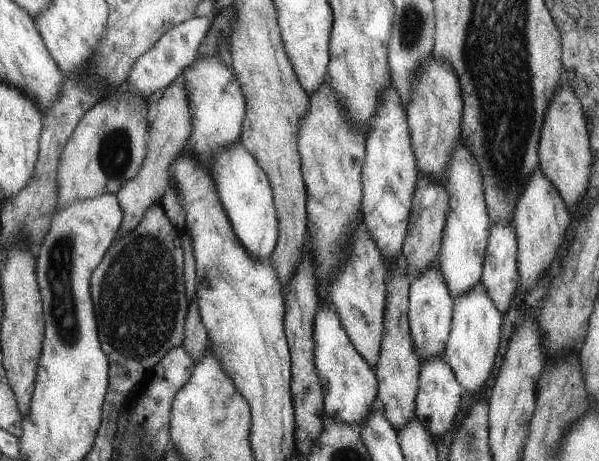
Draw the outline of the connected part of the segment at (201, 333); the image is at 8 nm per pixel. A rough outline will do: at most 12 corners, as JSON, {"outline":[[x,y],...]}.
{"outline":[[196,296],[182,346],[196,364],[210,350]]}

